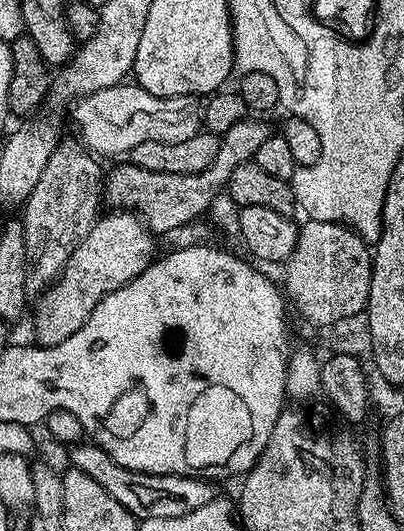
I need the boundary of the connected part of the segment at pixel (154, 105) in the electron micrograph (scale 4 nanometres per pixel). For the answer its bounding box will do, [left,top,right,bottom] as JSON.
[72,84,202,155]

